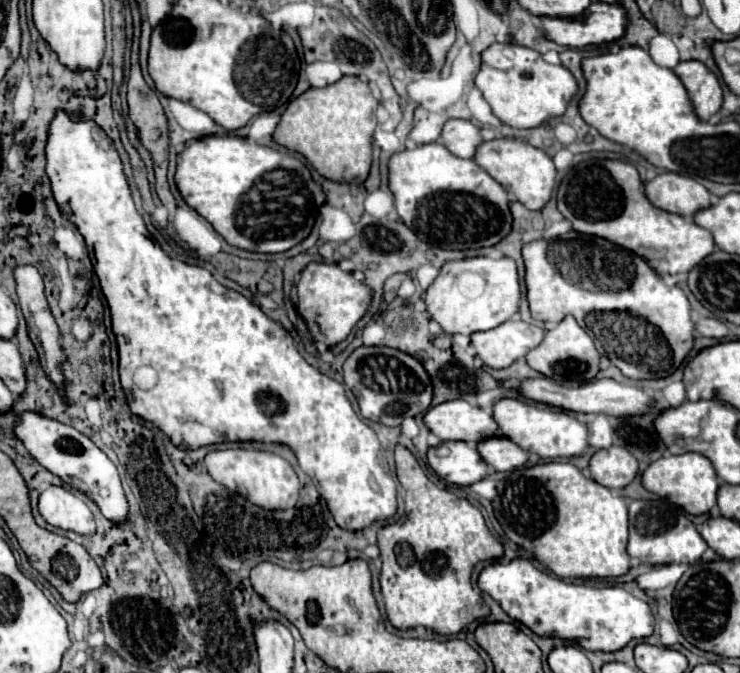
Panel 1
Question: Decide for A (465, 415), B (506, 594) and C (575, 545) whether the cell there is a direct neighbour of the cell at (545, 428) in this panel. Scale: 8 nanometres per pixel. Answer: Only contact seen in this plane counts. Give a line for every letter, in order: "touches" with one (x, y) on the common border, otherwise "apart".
A: touches (497, 425)
B: apart
C: touches (550, 459)

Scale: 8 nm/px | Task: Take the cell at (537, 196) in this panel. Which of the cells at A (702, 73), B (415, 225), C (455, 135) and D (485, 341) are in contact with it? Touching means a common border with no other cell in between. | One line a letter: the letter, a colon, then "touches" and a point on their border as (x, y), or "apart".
A: apart
B: touches (490, 176)
C: touches (477, 149)
D: apart

